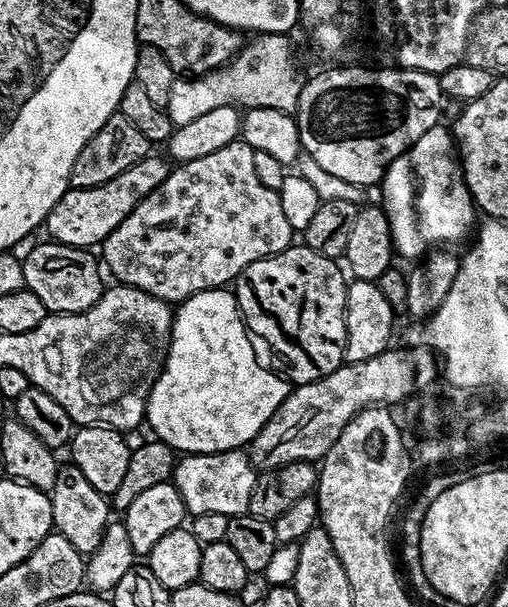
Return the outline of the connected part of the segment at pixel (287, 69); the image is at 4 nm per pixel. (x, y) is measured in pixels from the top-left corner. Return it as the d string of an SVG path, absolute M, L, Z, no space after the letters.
M268 32L254 37L252 42L244 43L227 64L207 72L204 76L194 78L177 78L173 82L173 90L169 94L167 113L175 128L187 125L201 118L209 110L217 110L217 106L226 104L238 106L240 109L272 108L282 112L294 113L299 107L301 90L305 83L305 75L295 65L291 57L291 44L286 35Z

